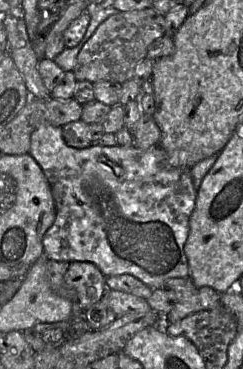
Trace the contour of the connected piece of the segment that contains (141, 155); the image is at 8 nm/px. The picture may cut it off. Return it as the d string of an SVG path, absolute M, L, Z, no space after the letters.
M41 124L33 131L29 154L42 168L55 202L55 220L43 237L46 259L92 262L105 277L129 274L153 290L164 288L168 279L189 277L184 246L198 192L190 169L169 166L165 152L158 145L147 150L98 145L73 148L65 143L62 127L51 124Z

